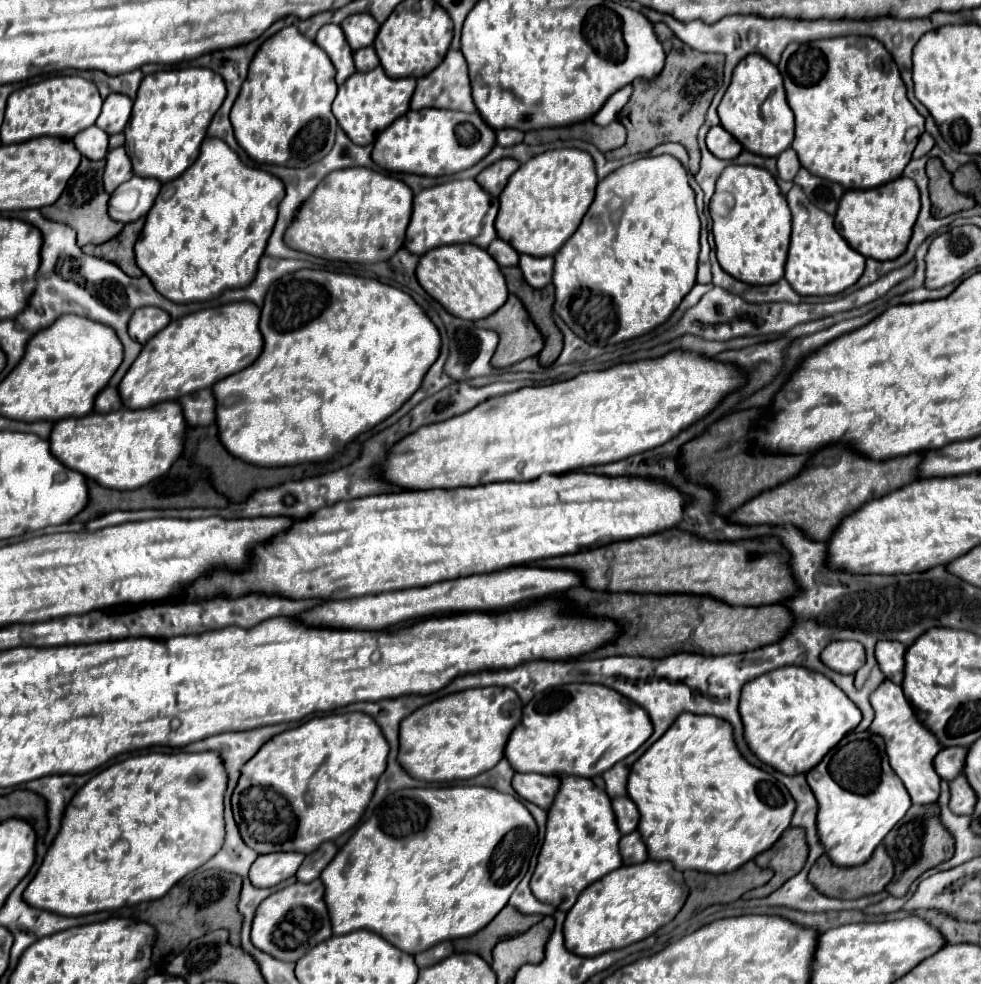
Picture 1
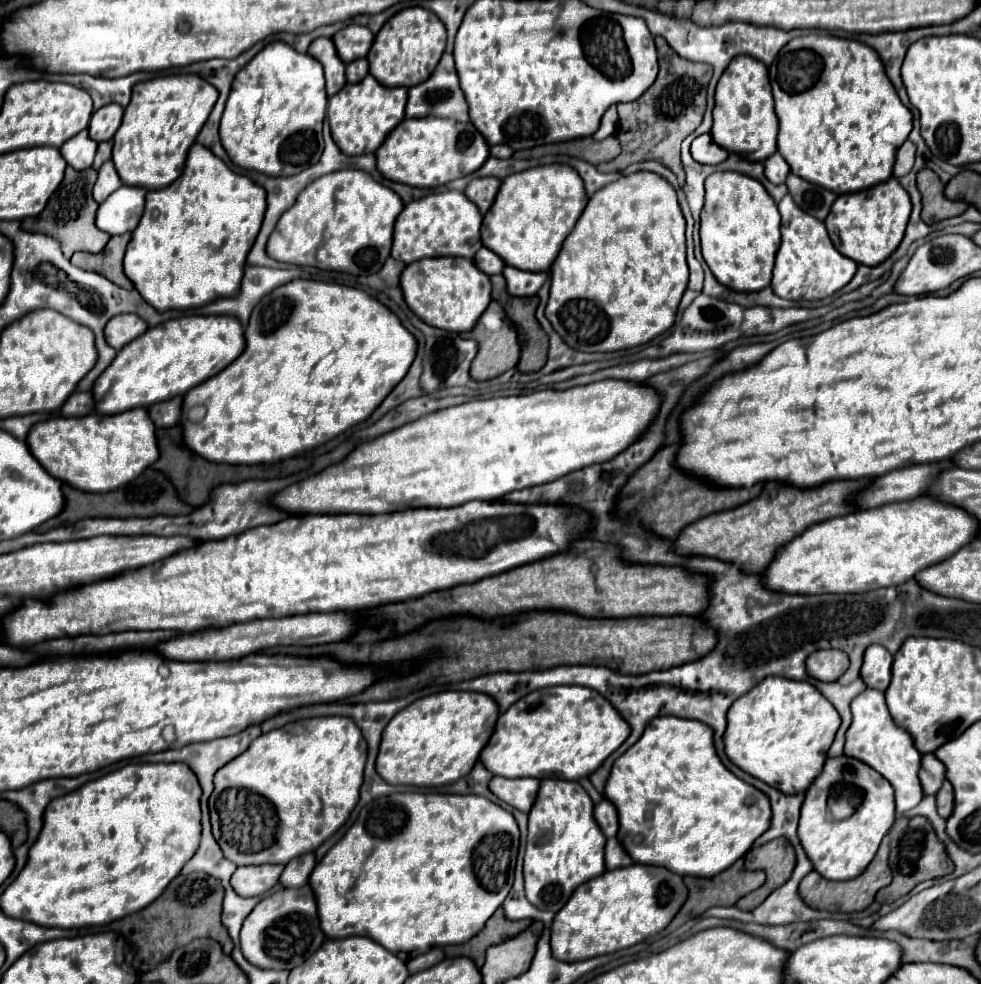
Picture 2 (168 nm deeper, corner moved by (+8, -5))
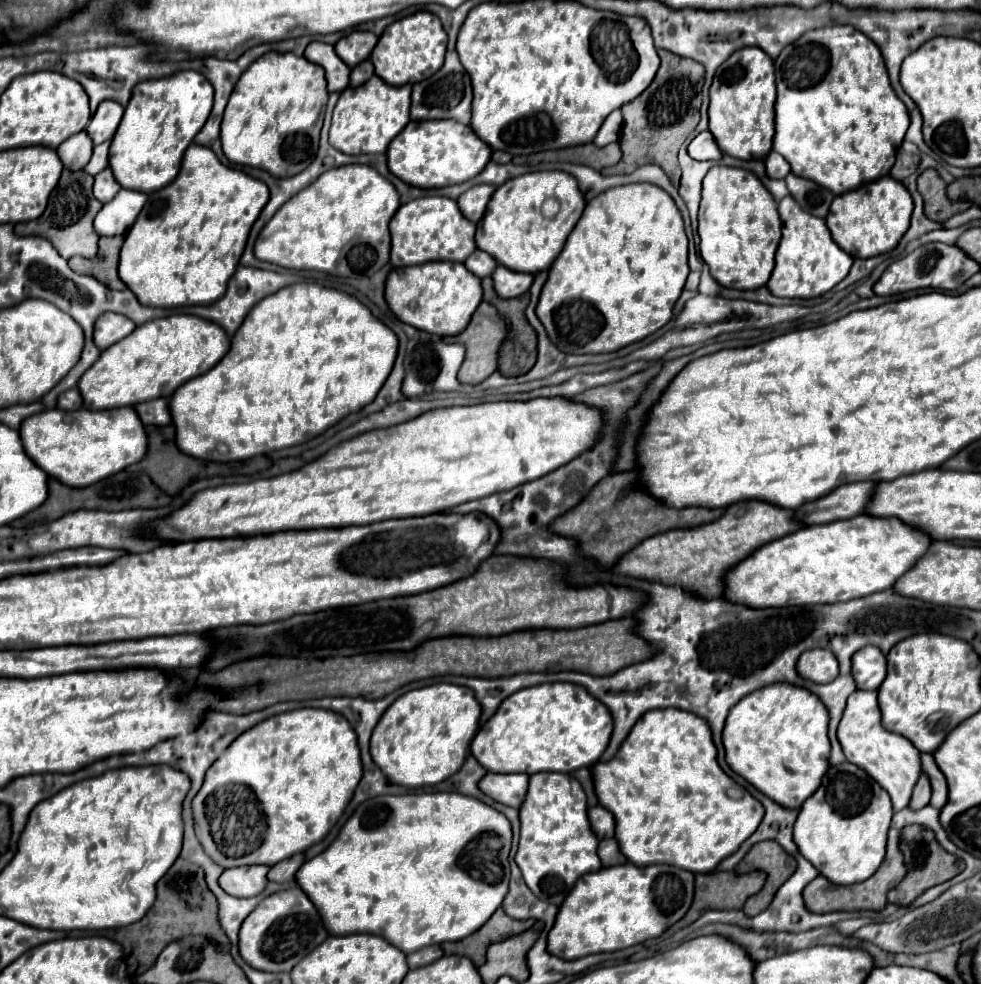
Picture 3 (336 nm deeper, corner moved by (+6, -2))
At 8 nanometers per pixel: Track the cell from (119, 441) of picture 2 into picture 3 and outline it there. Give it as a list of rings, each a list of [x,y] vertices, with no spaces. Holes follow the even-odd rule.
[[[132,406],[120,410],[44,410],[24,426],[20,426],[20,436],[26,454],[48,474],[66,486],[86,488],[100,480],[106,480],[124,468],[140,462],[148,452],[148,436],[144,424],[140,422]]]

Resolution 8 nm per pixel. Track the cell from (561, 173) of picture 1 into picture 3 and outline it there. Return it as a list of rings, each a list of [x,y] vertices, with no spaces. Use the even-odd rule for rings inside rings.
[[[540,170],[516,176],[496,188],[476,230],[476,246],[488,250],[510,270],[536,274],[548,270],[586,208],[576,178],[562,170]]]

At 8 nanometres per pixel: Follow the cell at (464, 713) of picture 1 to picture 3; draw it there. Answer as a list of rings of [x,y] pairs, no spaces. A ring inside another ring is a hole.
[[[442,682],[410,690],[380,718],[370,742],[372,758],[392,784],[408,788],[434,786],[456,774],[466,762],[480,716],[482,706],[466,686]]]

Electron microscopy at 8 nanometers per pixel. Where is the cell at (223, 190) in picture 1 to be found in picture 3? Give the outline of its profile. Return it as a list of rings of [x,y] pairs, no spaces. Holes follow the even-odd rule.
[[[190,144],[180,174],[166,188],[150,194],[136,224],[128,230],[120,252],[120,278],[144,306],[176,308],[192,304],[212,304],[226,294],[238,260],[244,252],[248,234],[268,202],[268,186],[240,170],[224,166],[216,154],[200,144]]]

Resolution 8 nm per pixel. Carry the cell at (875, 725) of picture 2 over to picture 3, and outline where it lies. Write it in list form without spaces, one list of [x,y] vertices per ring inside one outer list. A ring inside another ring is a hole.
[[[856,690],[848,698],[848,708],[838,726],[838,740],[842,744],[848,762],[860,766],[874,778],[892,798],[894,810],[902,810],[910,804],[912,788],[922,772],[920,752],[900,734],[892,734],[882,726],[882,714],[878,706],[878,694],[870,690]]]

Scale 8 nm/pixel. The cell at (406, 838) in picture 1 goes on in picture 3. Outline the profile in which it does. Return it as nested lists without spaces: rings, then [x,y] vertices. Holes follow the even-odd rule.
[[[422,792],[422,794],[402,794],[402,796],[374,796],[362,802],[352,818],[344,824],[338,838],[316,858],[308,860],[300,874],[296,876],[296,882],[300,888],[312,898],[314,906],[320,910],[320,916],[324,918],[324,926],[328,932],[340,936],[340,934],[354,934],[354,932],[374,932],[384,936],[384,940],[392,942],[396,948],[400,948],[404,954],[410,954],[414,950],[420,950],[424,946],[442,944],[442,942],[456,942],[462,940],[476,930],[480,930],[490,916],[496,912],[496,908],[502,904],[504,896],[508,894],[508,880],[510,880],[510,846],[512,846],[512,826],[504,814],[494,810],[492,806],[480,802],[478,798],[464,796],[464,794],[450,794],[450,792]]]

